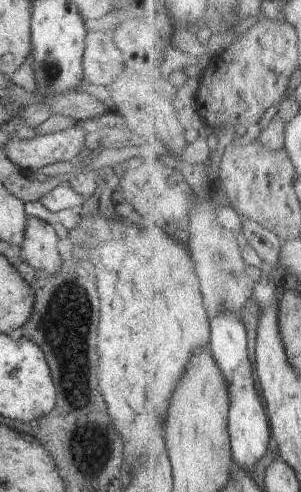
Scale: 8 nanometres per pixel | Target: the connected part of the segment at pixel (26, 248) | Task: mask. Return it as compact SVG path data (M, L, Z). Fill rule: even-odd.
M28 216L21 245L22 261L36 270L41 269L52 275L58 273L65 258L58 250L58 241L58 235L50 223Z

